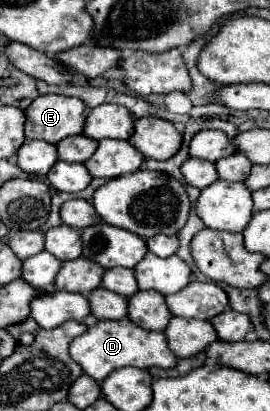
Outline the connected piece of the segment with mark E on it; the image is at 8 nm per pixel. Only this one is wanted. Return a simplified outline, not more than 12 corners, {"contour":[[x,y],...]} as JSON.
{"contour":[[43,95],[25,111],[25,137],[59,143],[79,135],[87,107]]}

